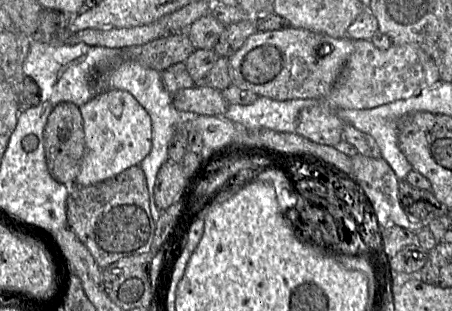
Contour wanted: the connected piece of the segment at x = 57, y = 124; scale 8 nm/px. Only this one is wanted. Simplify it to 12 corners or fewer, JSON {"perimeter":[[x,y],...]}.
{"perimeter":[[58,103],[43,131],[49,173],[74,185],[85,153],[80,107]]}

